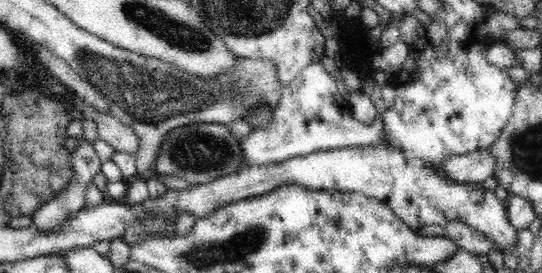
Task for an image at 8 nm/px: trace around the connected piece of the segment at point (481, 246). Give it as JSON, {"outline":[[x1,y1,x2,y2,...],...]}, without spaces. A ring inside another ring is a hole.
{"outline":[[448,220,446,226,444,226,445,234,452,237,458,248,478,254,488,254,492,250,498,250,496,243,492,243,488,240,486,235,482,235,476,228,472,228,467,224,464,224,460,220]]}

